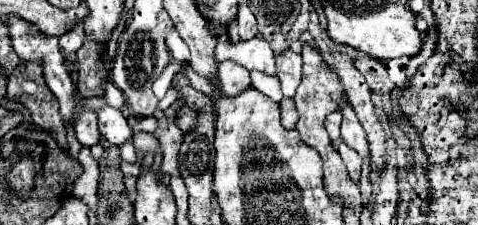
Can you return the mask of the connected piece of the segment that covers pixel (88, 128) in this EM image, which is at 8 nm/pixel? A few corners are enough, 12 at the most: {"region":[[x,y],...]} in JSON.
{"region":[[96,113],[76,117],[76,137],[82,145],[96,145],[98,119]]}

